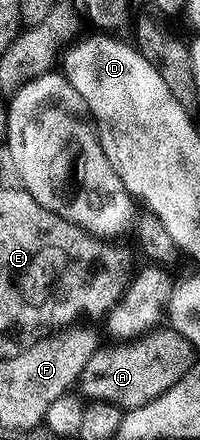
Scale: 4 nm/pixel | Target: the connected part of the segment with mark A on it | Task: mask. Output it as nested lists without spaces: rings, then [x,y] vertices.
[[[159,326],[135,340],[112,343],[112,348],[98,347],[89,362],[85,362],[85,370],[81,370],[78,395],[88,401],[122,410],[153,402],[153,398],[165,394],[165,390],[169,390],[169,386],[173,386],[177,379],[175,344],[177,345],[175,331],[169,326]]]

